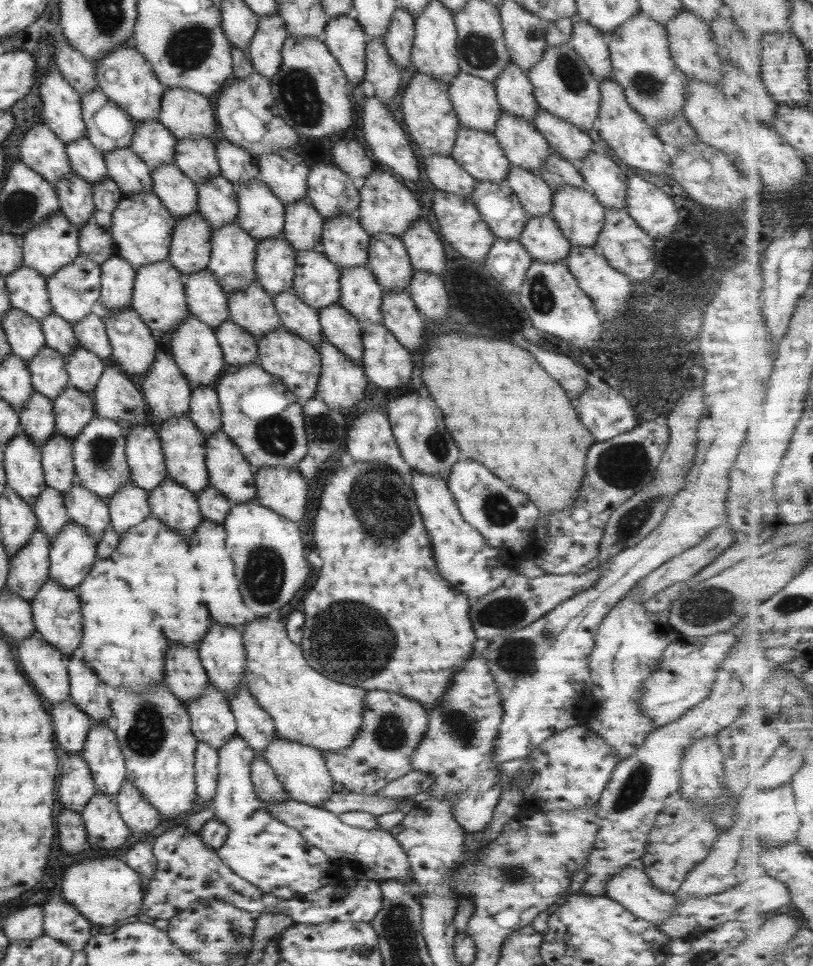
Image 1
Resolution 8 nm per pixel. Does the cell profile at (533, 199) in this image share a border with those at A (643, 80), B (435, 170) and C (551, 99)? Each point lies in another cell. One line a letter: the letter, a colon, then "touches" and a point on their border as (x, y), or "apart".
A: apart
B: apart
C: apart

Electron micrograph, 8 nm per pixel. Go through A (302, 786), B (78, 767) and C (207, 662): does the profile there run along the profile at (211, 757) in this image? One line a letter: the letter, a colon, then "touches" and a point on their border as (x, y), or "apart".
A: apart
B: apart
C: apart

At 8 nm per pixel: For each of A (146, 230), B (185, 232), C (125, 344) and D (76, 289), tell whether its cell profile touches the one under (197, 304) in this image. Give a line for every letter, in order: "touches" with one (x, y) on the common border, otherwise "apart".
A: apart
B: touches (193, 273)
C: apart
D: apart

